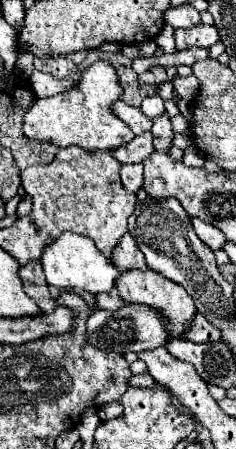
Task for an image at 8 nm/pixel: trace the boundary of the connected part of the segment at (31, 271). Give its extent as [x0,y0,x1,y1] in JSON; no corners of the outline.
[20,261,56,313]

